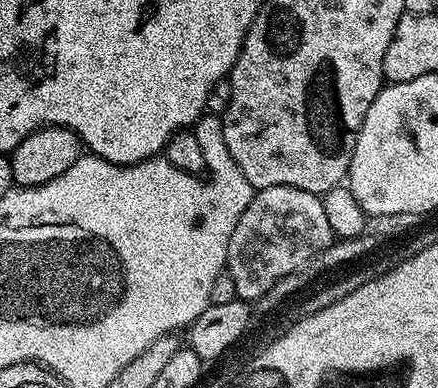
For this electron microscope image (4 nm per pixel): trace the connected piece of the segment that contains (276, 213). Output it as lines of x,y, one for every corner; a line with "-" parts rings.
267,186
258,188
251,205
244,210
239,223
228,241
227,273
235,283
237,298
253,303
268,296
283,280
296,274
307,261
327,249
335,242
331,225
327,222
327,209
323,209
323,198
294,186

